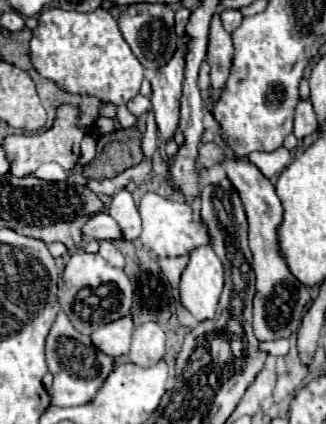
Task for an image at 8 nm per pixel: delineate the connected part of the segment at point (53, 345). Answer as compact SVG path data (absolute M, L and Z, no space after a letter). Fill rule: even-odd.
M58 312L46 338L46 362L54 374L54 386L50 390L54 406L82 406L92 402L114 368L114 358L100 352L88 336L78 334L64 312Z

